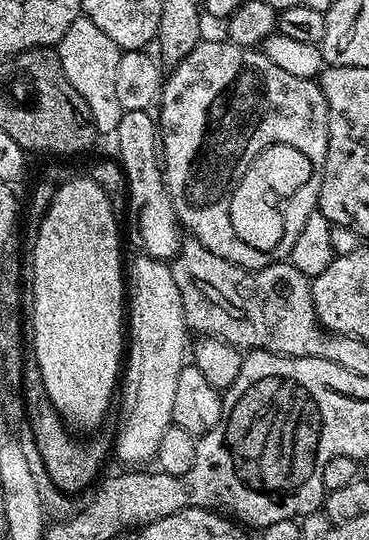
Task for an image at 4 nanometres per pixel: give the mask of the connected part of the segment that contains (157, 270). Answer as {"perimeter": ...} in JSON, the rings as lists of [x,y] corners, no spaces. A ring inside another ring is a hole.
{"perimeter":[[[138,254],[138,259],[127,267],[127,354],[123,359],[123,374],[119,379],[119,403],[121,399],[121,428],[117,431],[117,455],[125,462],[125,465],[145,465],[154,458],[159,449],[159,441],[163,439],[163,433],[173,423],[173,409],[175,407],[175,385],[179,383],[181,368],[187,363],[187,343],[185,347],[185,314],[183,313],[183,297],[179,297],[179,288],[175,285],[173,268],[164,259],[152,259],[147,254]]]}

